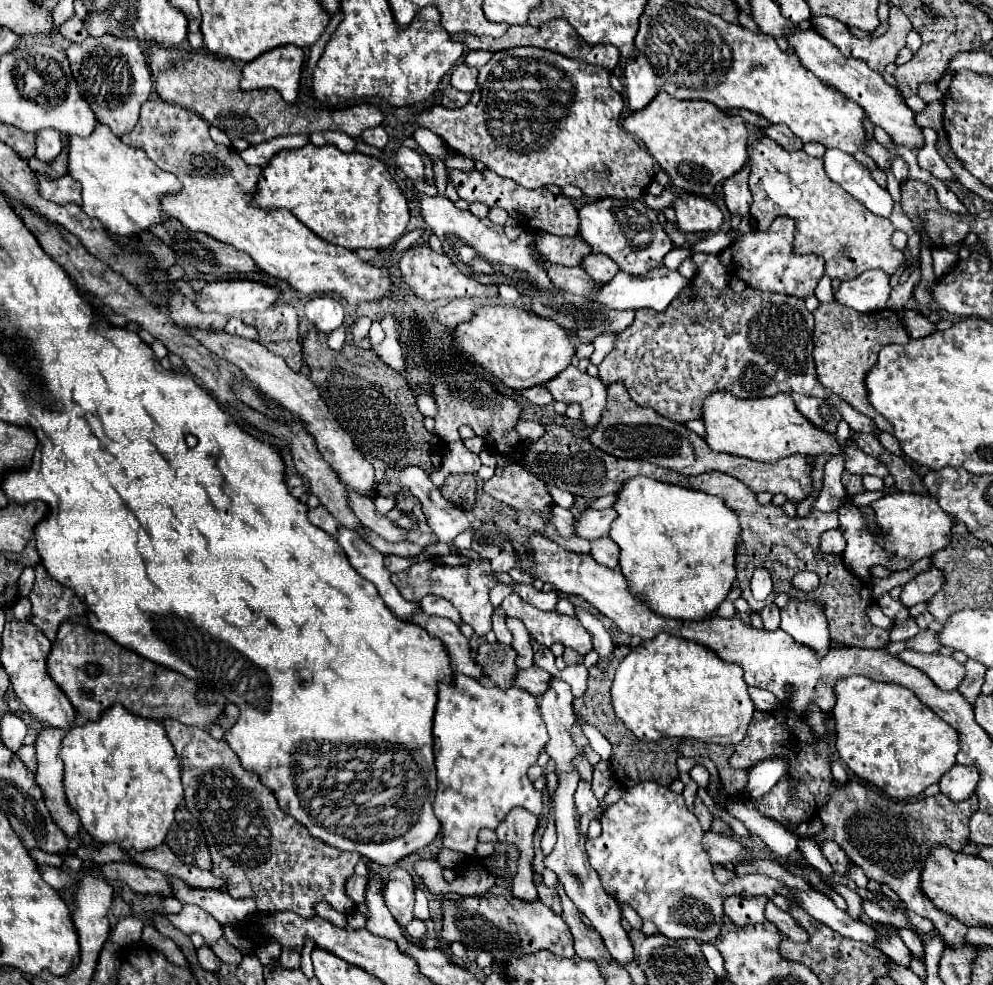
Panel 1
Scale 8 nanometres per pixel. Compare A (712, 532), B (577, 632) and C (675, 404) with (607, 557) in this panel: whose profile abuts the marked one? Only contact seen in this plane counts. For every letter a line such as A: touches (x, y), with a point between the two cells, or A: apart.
A: touches (618, 548)
B: apart
C: apart

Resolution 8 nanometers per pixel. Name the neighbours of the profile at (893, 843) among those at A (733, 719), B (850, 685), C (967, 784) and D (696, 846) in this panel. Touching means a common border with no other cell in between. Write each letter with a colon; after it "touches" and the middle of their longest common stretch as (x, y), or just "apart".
A: touches (747, 729)
B: touches (903, 799)
C: touches (955, 800)
D: apart

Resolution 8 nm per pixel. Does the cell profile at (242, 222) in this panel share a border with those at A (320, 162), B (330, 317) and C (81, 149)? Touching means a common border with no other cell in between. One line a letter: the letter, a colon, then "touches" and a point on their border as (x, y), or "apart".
A: touches (296, 218)
B: touches (340, 299)
C: touches (160, 168)

